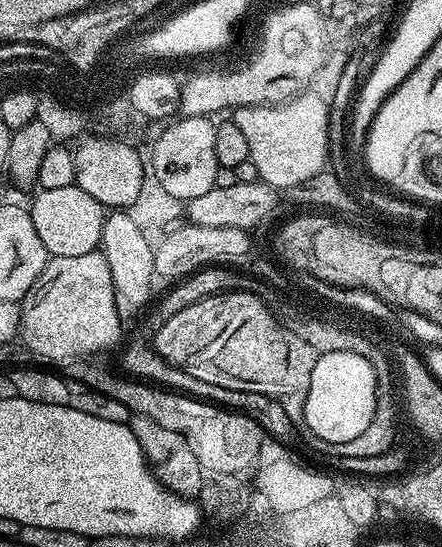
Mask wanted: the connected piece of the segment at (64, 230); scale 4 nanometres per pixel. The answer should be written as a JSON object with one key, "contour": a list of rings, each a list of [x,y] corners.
{"contour":[[[76,183],[62,186],[59,190],[40,188],[35,193],[30,211],[34,230],[38,230],[38,238],[42,238],[42,246],[46,246],[49,257],[78,258],[78,254],[90,254],[101,247],[103,224],[106,217],[104,205],[90,198],[86,190]]]}

